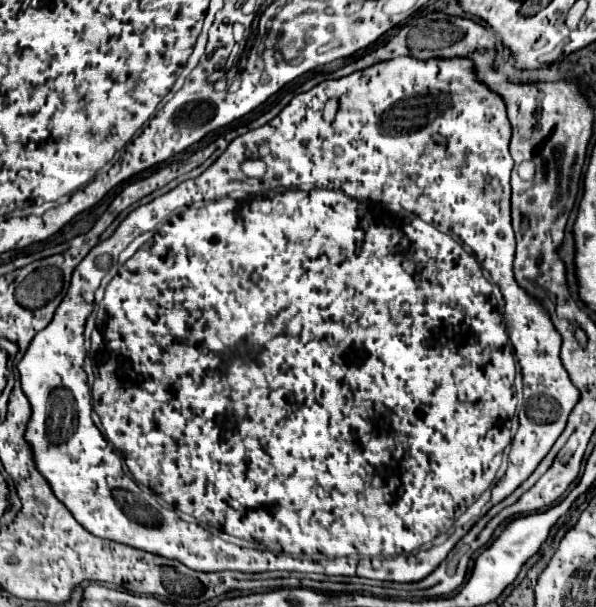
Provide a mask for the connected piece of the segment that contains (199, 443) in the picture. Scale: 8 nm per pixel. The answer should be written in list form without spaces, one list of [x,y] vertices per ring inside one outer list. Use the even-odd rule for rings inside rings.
[[[396,57],[396,59],[390,59],[390,61],[382,61],[382,63],[376,63],[376,65],[372,65],[372,67],[368,67],[368,69],[362,69],[362,71],[356,71],[356,73],[352,73],[352,75],[346,75],[346,77],[342,77],[342,79],[334,79],[334,81],[324,81],[324,83],[320,83],[320,85],[316,85],[316,87],[314,87],[314,89],[312,89],[312,91],[308,91],[308,93],[300,93],[300,95],[296,95],[296,97],[294,97],[294,99],[292,99],[292,103],[288,103],[288,105],[286,105],[286,107],[284,107],[284,109],[282,109],[282,111],[280,111],[280,113],[278,113],[278,115],[276,115],[276,117],[274,117],[274,119],[272,119],[272,121],[270,121],[270,123],[266,123],[266,125],[264,125],[264,127],[260,127],[260,129],[254,129],[254,131],[248,131],[248,133],[246,133],[246,135],[240,135],[240,137],[236,137],[236,139],[234,139],[234,141],[232,141],[232,143],[230,143],[230,145],[228,145],[228,149],[226,149],[226,151],[224,151],[224,153],[222,153],[222,155],[220,155],[220,157],[218,157],[218,159],[216,159],[216,161],[214,161],[214,163],[212,163],[212,165],[210,165],[210,167],[208,167],[208,169],[206,169],[206,171],[204,171],[204,173],[202,173],[202,175],[200,175],[200,177],[196,177],[196,179],[190,179],[190,181],[184,181],[184,183],[180,183],[180,185],[178,185],[178,187],[176,187],[176,189],[174,189],[174,191],[170,191],[170,193],[166,193],[166,195],[162,195],[162,197],[158,197],[158,199],[154,199],[154,201],[150,201],[150,203],[146,203],[146,205],[142,205],[142,207],[138,207],[138,209],[134,209],[134,211],[132,211],[132,213],[130,213],[130,215],[128,215],[128,217],[126,217],[126,219],[124,219],[124,221],[122,221],[122,223],[120,223],[120,225],[118,225],[118,229],[116,229],[116,231],[114,231],[114,235],[112,235],[112,237],[108,237],[108,239],[106,239],[106,241],[102,241],[102,243],[98,243],[98,245],[96,245],[96,247],[94,247],[94,249],[92,249],[92,251],[90,251],[90,253],[88,253],[88,255],[86,255],[86,257],[84,257],[84,259],[82,259],[82,263],[80,263],[80,265],[78,265],[78,267],[76,267],[76,269],[74,269],[74,273],[72,273],[72,279],[70,279],[70,287],[68,287],[68,291],[66,291],[66,295],[64,295],[64,299],[62,299],[62,303],[60,303],[60,305],[58,305],[58,309],[56,309],[56,313],[54,313],[54,317],[52,317],[52,321],[50,321],[50,325],[48,325],[48,327],[44,327],[44,329],[42,329],[42,331],[38,331],[38,333],[36,333],[36,335],[34,335],[34,339],[32,339],[32,341],[30,341],[30,347],[28,347],[28,351],[26,351],[26,353],[24,353],[24,357],[22,357],[22,363],[18,363],[18,373],[20,373],[20,383],[22,383],[22,391],[24,391],[24,395],[26,395],[26,399],[28,399],[28,401],[30,401],[30,409],[32,409],[32,415],[30,415],[30,423],[28,423],[28,427],[26,427],[26,443],[30,443],[30,449],[32,449],[32,451],[34,451],[34,465],[36,465],[36,467],[38,467],[38,471],[40,471],[40,473],[42,473],[42,477],[44,477],[44,479],[46,479],[46,481],[48,481],[48,483],[50,483],[50,487],[52,487],[52,491],[54,491],[54,495],[56,495],[56,497],[58,497],[58,501],[62,501],[62,503],[64,503],[64,505],[66,505],[66,509],[68,509],[68,511],[70,511],[70,513],[72,513],[72,515],[74,515],[74,519],[76,519],[76,521],[78,521],[78,523],[80,523],[80,525],[82,525],[82,527],[86,527],[86,531],[88,531],[88,533],[92,533],[92,535],[96,535],[96,537],[100,537],[100,539],[108,539],[108,541],[114,541],[114,543],[122,543],[122,545],[130,545],[130,547],[134,547],[134,549],[140,549],[140,551],[148,551],[148,553],[154,553],[154,555],[162,555],[162,557],[166,557],[166,559],[176,559],[176,561],[180,561],[180,563],[184,563],[184,565],[186,565],[186,567],[190,567],[190,569],[194,569],[194,571],[204,571],[204,573],[212,573],[212,571],[242,571],[242,573],[264,573],[264,571],[298,571],[298,573],[322,573],[322,575],[356,575],[356,577],[368,577],[368,579],[378,579],[378,581],[396,581],[396,583],[412,583],[412,581],[420,581],[420,579],[424,579],[424,577],[428,577],[428,575],[430,575],[430,573],[432,573],[432,571],[434,571],[434,569],[436,569],[436,567],[438,567],[438,565],[440,565],[440,563],[442,563],[442,559],[444,559],[444,557],[446,557],[446,555],[448,555],[448,553],[450,553],[450,551],[452,551],[452,549],[453,549],[453,548],[454,548],[454,547],[455,547],[455,545],[456,545],[456,544],[457,544],[457,542],[458,542],[458,541],[459,541],[459,540],[460,540],[460,539],[461,539],[461,538],[462,538],[462,537],[463,537],[463,536],[464,536],[464,535],[465,535],[465,534],[466,534],[466,533],[467,533],[467,532],[468,532],[468,531],[469,531],[469,530],[470,530],[470,529],[471,529],[471,528],[472,528],[472,526],[473,526],[473,525],[474,525],[474,524],[475,524],[475,523],[476,523],[476,522],[477,522],[477,521],[478,521],[478,520],[479,520],[479,519],[480,519],[480,518],[481,518],[481,516],[482,516],[482,508],[483,508],[483,507],[484,507],[484,506],[485,506],[485,504],[486,504],[486,503],[488,503],[488,502],[489,502],[489,500],[490,500],[490,498],[491,498],[491,490],[490,490],[490,489],[488,489],[488,487],[490,487],[490,485],[492,485],[492,481],[494,481],[494,475],[496,475],[496,478],[497,478],[497,479],[501,479],[501,478],[502,478],[502,477],[503,477],[503,476],[504,476],[504,479],[502,479],[502,481],[500,481],[500,483],[498,483],[498,485],[496,485],[496,487],[494,487],[494,489],[492,489],[492,501],[490,501],[490,505],[488,505],[488,507],[492,507],[492,505],[496,505],[496,503],[500,503],[500,501],[502,501],[502,499],[506,499],[506,497],[508,497],[508,495],[510,495],[510,493],[514,493],[514,491],[516,491],[516,489],[518,489],[518,487],[520,487],[520,485],[522,485],[522,483],[524,483],[524,481],[526,481],[526,479],[528,479],[528,477],[530,477],[530,475],[532,475],[532,473],[534,473],[534,469],[536,469],[536,467],[538,467],[538,463],[540,463],[540,461],[542,461],[542,459],[544,459],[544,457],[546,457],[546,453],[548,453],[548,451],[550,451],[550,449],[552,449],[552,445],[554,445],[554,443],[556,443],[556,439],[558,439],[558,437],[560,437],[560,433],[562,433],[562,431],[564,431],[564,427],[566,427],[566,419],[568,419],[568,415],[570,415],[570,411],[572,411],[572,409],[574,409],[574,405],[576,405],[576,403],[578,403],[578,399],[580,399],[580,391],[578,391],[578,387],[574,387],[574,383],[572,383],[572,381],[570,381],[570,377],[568,377],[568,373],[566,373],[566,369],[564,369],[564,367],[562,367],[562,361],[560,361],[560,345],[562,345],[562,339],[560,339],[560,335],[558,335],[558,331],[556,331],[556,329],[554,329],[554,325],[552,325],[552,323],[550,323],[550,315],[546,315],[546,309],[544,309],[544,307],[542,307],[542,303],[538,303],[538,299],[534,299],[534,297],[532,297],[532,295],[526,295],[526,291],[522,291],[522,287],[518,287],[518,283],[516,283],[516,279],[514,279],[514,271],[512,271],[512,263],[514,263],[514,251],[516,251],[516,241],[514,241],[514,231],[512,231],[512,225],[510,225],[510,171],[512,171],[512,167],[514,167],[514,161],[512,161],[512,157],[510,157],[510,153],[508,153],[508,143],[510,143],[510,121],[508,121],[508,117],[506,117],[506,107],[504,107],[504,103],[502,103],[502,99],[500,99],[500,97],[498,97],[498,95],[496,95],[496,93],[492,93],[492,91],[490,91],[490,89],[488,89],[488,87],[486,87],[486,85],[484,85],[484,83],[478,83],[478,81],[476,81],[476,73],[474,73],[474,67],[472,67],[472,61],[470,61],[470,59],[460,59],[460,57],[454,57],[454,59],[428,59],[428,61],[418,61],[418,59],[414,59],[414,57]],[[330,97],[336,97],[336,99],[338,99],[338,113],[336,113],[336,119],[334,119],[334,121],[332,121],[332,123],[326,123],[326,121],[324,121],[324,119],[322,119],[322,111],[324,111],[324,105],[326,105],[326,101],[328,101],[328,99],[330,99]],[[256,147],[259,147],[259,153],[258,153],[258,152],[257,152],[257,153],[256,153],[256,154],[255,154],[255,155],[259,155],[259,158],[260,158],[260,159],[263,159],[263,161],[264,161],[264,162],[265,162],[265,164],[266,164],[266,165],[267,165],[267,171],[266,171],[266,173],[265,173],[265,175],[264,175],[264,176],[263,176],[263,177],[262,177],[262,178],[248,178],[248,177],[245,177],[245,176],[244,176],[244,173],[242,173],[242,169],[240,169],[240,165],[242,165],[242,161],[246,161],[246,158],[247,158],[247,155],[248,155],[248,154],[247,154],[247,153],[248,153],[248,152],[247,152],[247,151],[256,151]],[[234,177],[236,177],[236,179],[240,179],[240,177],[242,177],[242,179],[246,179],[246,181],[244,181],[244,182],[243,182],[243,184],[242,184],[242,186],[241,186],[241,187],[240,187],[240,189],[239,189],[239,187],[237,187],[237,189],[235,189],[235,191],[234,191]],[[216,199],[218,199],[218,203],[210,203],[210,205],[204,205],[204,207],[196,207],[196,205],[194,205],[194,203],[208,203],[208,201],[216,201]],[[384,203],[394,203],[394,211],[390,211],[390,209],[388,209],[388,207],[386,207],[386,205],[384,205]],[[154,227],[156,227],[156,231],[154,231],[154,235],[152,235],[152,239],[150,239],[150,241],[146,241],[146,243],[144,243],[144,245],[142,245],[142,247],[140,247],[140,249],[138,249],[138,251],[136,251],[136,253],[134,253],[134,255],[132,255],[132,257],[130,257],[130,259],[128,259],[128,261],[126,261],[126,263],[124,263],[124,265],[120,265],[120,269],[118,269],[118,273],[116,273],[116,275],[114,275],[114,277],[112,277],[112,281],[110,281],[110,283],[108,283],[108,285],[106,285],[106,293],[104,293],[104,299],[102,299],[102,303],[100,303],[100,305],[98,305],[98,317],[96,317],[96,329],[94,329],[94,331],[92,331],[92,337],[90,337],[90,357],[92,357],[92,363],[94,363],[94,366],[93,366],[93,371],[94,371],[94,373],[95,373],[95,375],[96,375],[96,379],[95,379],[95,381],[94,381],[94,383],[93,383],[93,385],[92,385],[92,387],[91,387],[91,393],[92,393],[92,395],[90,395],[90,387],[88,387],[88,383],[86,383],[86,373],[84,373],[84,371],[82,371],[82,363],[84,363],[84,359],[86,359],[86,347],[84,347],[84,323],[86,323],[86,317],[88,317],[88,315],[90,315],[90,311],[92,311],[92,303],[94,303],[94,291],[96,291],[96,289],[98,289],[98,285],[100,285],[100,281],[102,281],[102,277],[104,277],[104,275],[106,275],[106,269],[98,269],[98,265],[96,265],[96,263],[94,263],[94,261],[96,261],[96,257],[100,257],[100,255],[110,255],[110,257],[112,257],[112,259],[116,259],[116,257],[118,257],[118,255],[120,255],[120,251],[124,251],[124,249],[126,249],[126,247],[128,247],[128,245],[130,245],[130,243],[132,243],[132,241],[134,241],[134,239],[136,239],[136,237],[138,237],[138,235],[142,235],[142,233],[144,233],[144,231],[150,231],[150,229],[154,229]],[[446,233],[450,233],[450,235],[456,235],[456,237],[460,237],[460,241],[462,241],[462,243],[464,243],[464,245],[468,245],[468,247],[470,247],[470,249],[472,249],[472,251],[470,251],[470,249],[468,249],[468,251],[466,251],[466,249],[464,249],[464,245],[462,245],[462,243],[460,243],[460,241],[458,241],[458,239],[456,239],[456,237],[450,237],[450,235],[446,235]],[[408,253],[412,253],[412,261],[402,261],[402,255],[408,255]],[[480,263],[482,263],[482,267],[484,267],[484,269],[486,269],[486,271],[488,271],[488,273],[490,273],[490,277],[492,277],[492,281],[494,281],[494,283],[496,283],[496,285],[498,285],[498,287],[500,287],[500,291],[502,291],[502,295],[504,295],[504,301],[506,301],[506,313],[504,313],[504,319],[506,319],[506,327],[508,327],[508,331],[510,331],[510,341],[512,341],[512,345],[514,345],[514,349],[516,349],[516,357],[518,357],[518,363],[520,363],[520,369],[522,369],[522,375],[521,375],[521,373],[520,373],[520,371],[519,371],[519,368],[517,368],[517,374],[516,374],[516,367],[514,367],[514,357],[512,357],[512,353],[510,353],[510,347],[508,347],[508,335],[506,335],[506,327],[504,327],[504,319],[502,319],[502,313],[500,313],[500,311],[498,311],[498,307],[496,307],[496,305],[494,305],[494,303],[492,303],[492,291],[494,291],[494,285],[492,285],[492,283],[490,283],[490,281],[488,281],[488,279],[486,279],[486,277],[484,277],[484,273],[482,273],[482,267],[480,267]],[[72,329],[74,329],[74,331],[76,331],[76,335],[70,335],[70,331],[72,331]],[[448,391],[460,391],[460,393],[462,393],[462,395],[474,395],[474,399],[476,399],[476,401],[452,401],[452,405],[444,405],[444,403],[446,403],[446,395],[448,395]],[[92,398],[93,398],[93,409],[94,409],[94,411],[96,411],[96,413],[98,413],[98,415],[100,415],[100,421],[102,421],[102,425],[104,425],[104,433],[106,433],[106,439],[108,439],[108,441],[110,441],[110,443],[112,443],[112,445],[114,445],[114,449],[116,449],[116,451],[118,451],[118,453],[120,453],[120,455],[122,455],[122,459],[124,459],[124,463],[126,463],[126,467],[128,467],[128,471],[130,471],[130,473],[132,473],[132,475],[134,475],[134,479],[132,479],[132,475],[130,475],[130,473],[126,473],[126,471],[124,471],[124,469],[122,469],[122,467],[120,467],[120,457],[118,457],[118,455],[116,455],[116,453],[114,453],[114,449],[112,449],[112,447],[110,447],[110,443],[108,443],[108,441],[106,441],[106,439],[104,439],[104,437],[102,437],[102,435],[100,435],[100,431],[98,431],[98,429],[96,429],[96,425],[94,425],[94,423],[92,423],[92,417],[90,417],[90,415],[92,415]],[[516,403],[518,403],[518,406],[517,406],[517,411],[519,411],[519,410],[520,410],[520,413],[518,413],[518,417],[520,417],[520,429],[518,429],[518,427],[519,427],[519,421],[518,421],[518,418],[517,418],[517,416],[516,416],[516,415],[514,415],[514,411],[516,411]],[[510,431],[511,431],[511,433],[512,433],[512,434],[513,434],[513,435],[514,435],[514,434],[515,434],[515,433],[516,433],[516,434],[515,434],[515,436],[514,436],[514,438],[513,438],[513,439],[512,439],[512,441],[511,441],[511,443],[512,443],[512,449],[510,449],[510,452],[509,452],[509,454],[508,454],[508,467],[507,467],[507,468],[499,468],[499,469],[498,469],[498,467],[500,467],[500,461],[502,461],[502,453],[504,453],[504,447],[506,447],[506,445],[508,445],[508,443],[510,443]],[[136,483],[138,483],[138,485],[144,485],[144,487],[146,487],[146,485],[148,485],[148,491],[154,491],[154,495],[158,495],[158,499],[162,499],[162,501],[164,501],[164,503],[166,503],[166,505],[170,505],[170,507],[164,507],[164,505],[162,505],[162,503],[158,503],[158,501],[156,501],[156,499],[154,499],[154,497],[152,497],[152,493],[142,493],[142,491],[140,491],[140,489],[138,489],[138,485],[136,485]],[[180,513],[186,513],[186,515],[190,515],[190,517],[194,517],[194,521],[186,521],[186,519],[182,519],[182,515],[180,515]]]

